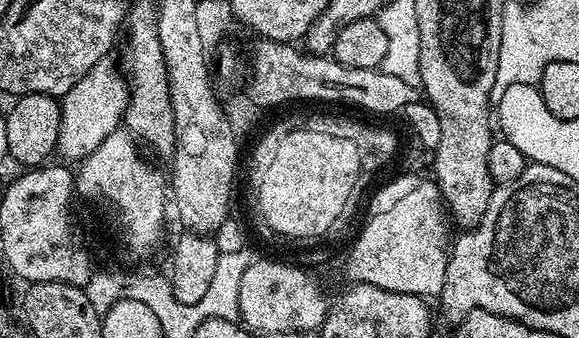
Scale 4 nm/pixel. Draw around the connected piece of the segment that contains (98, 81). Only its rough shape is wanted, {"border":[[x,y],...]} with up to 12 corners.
{"border":[[96,63],[60,100],[58,156],[83,160],[122,126],[130,84]]}

